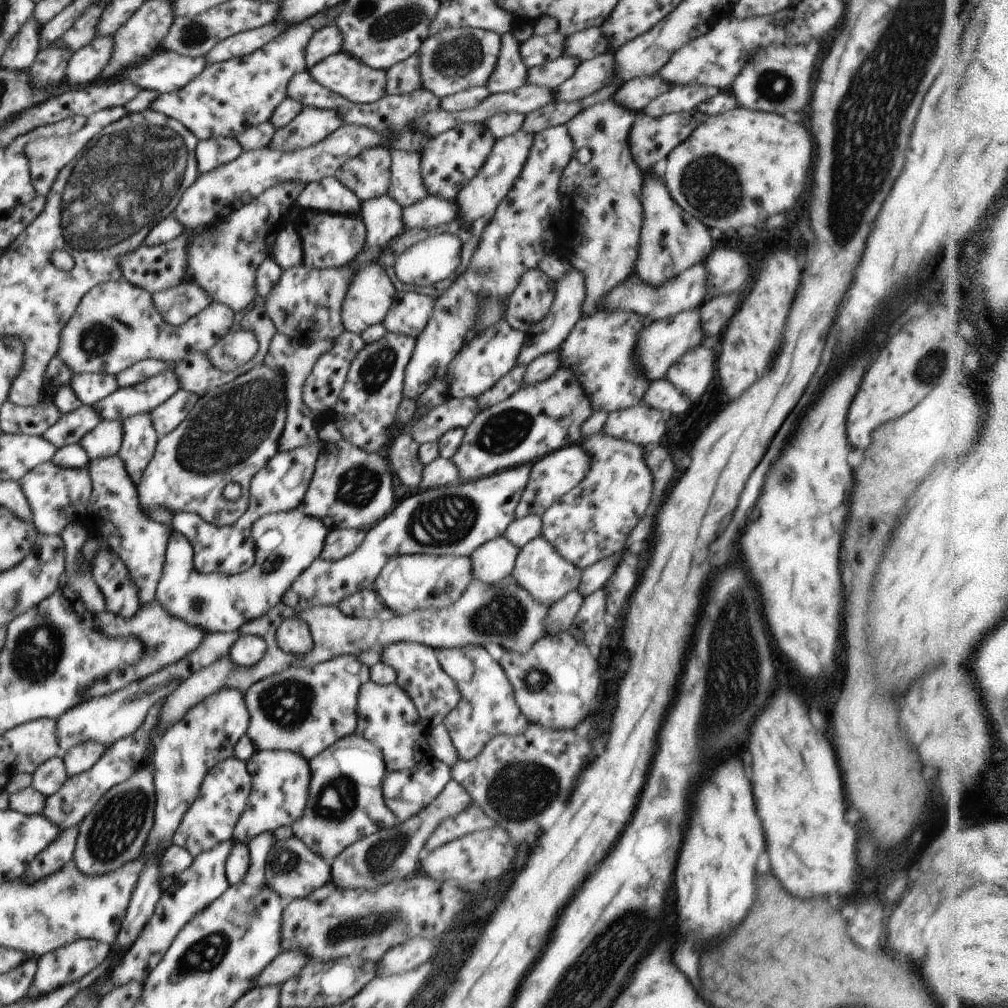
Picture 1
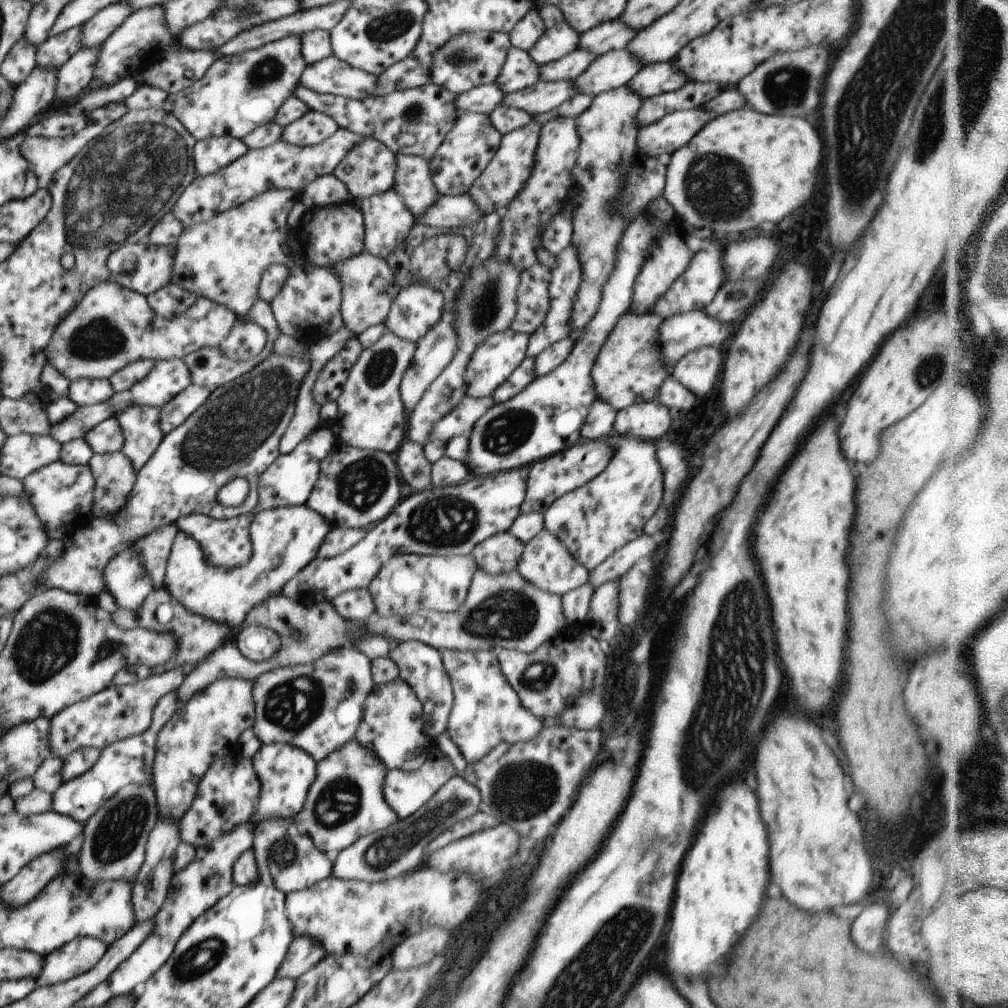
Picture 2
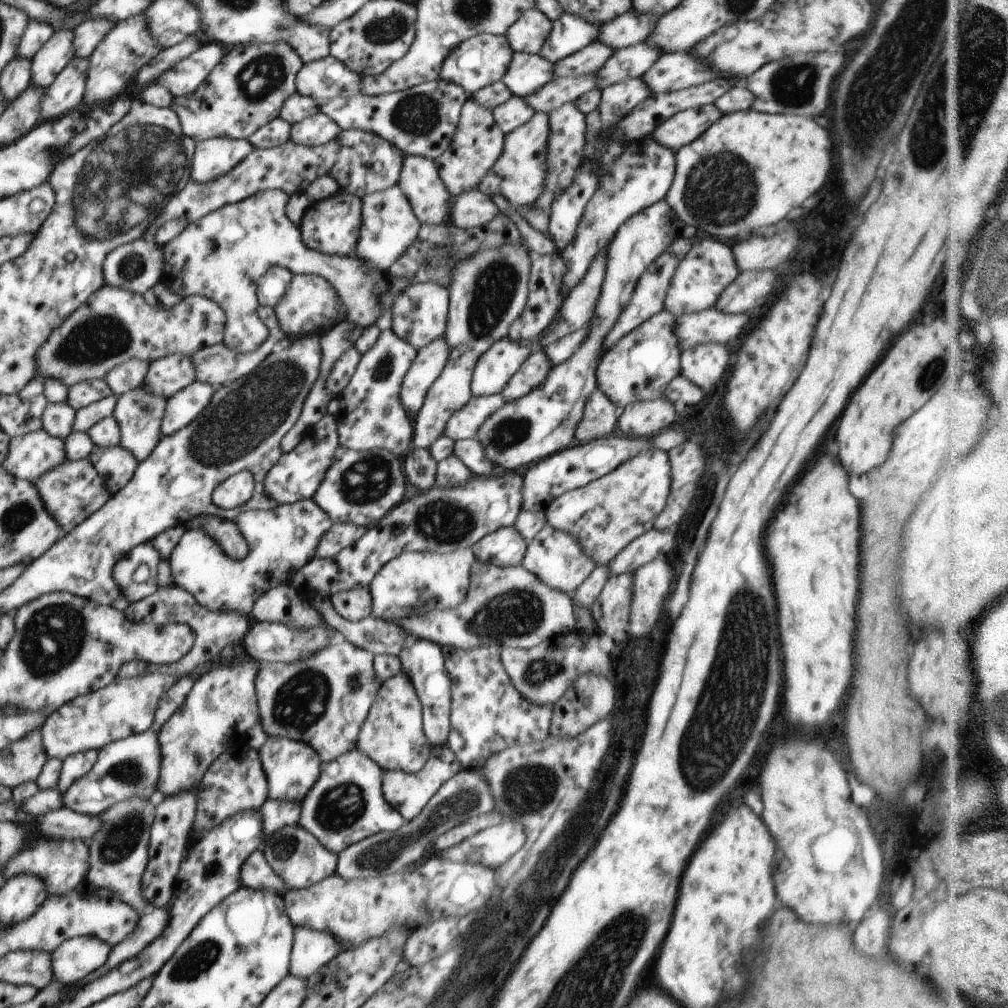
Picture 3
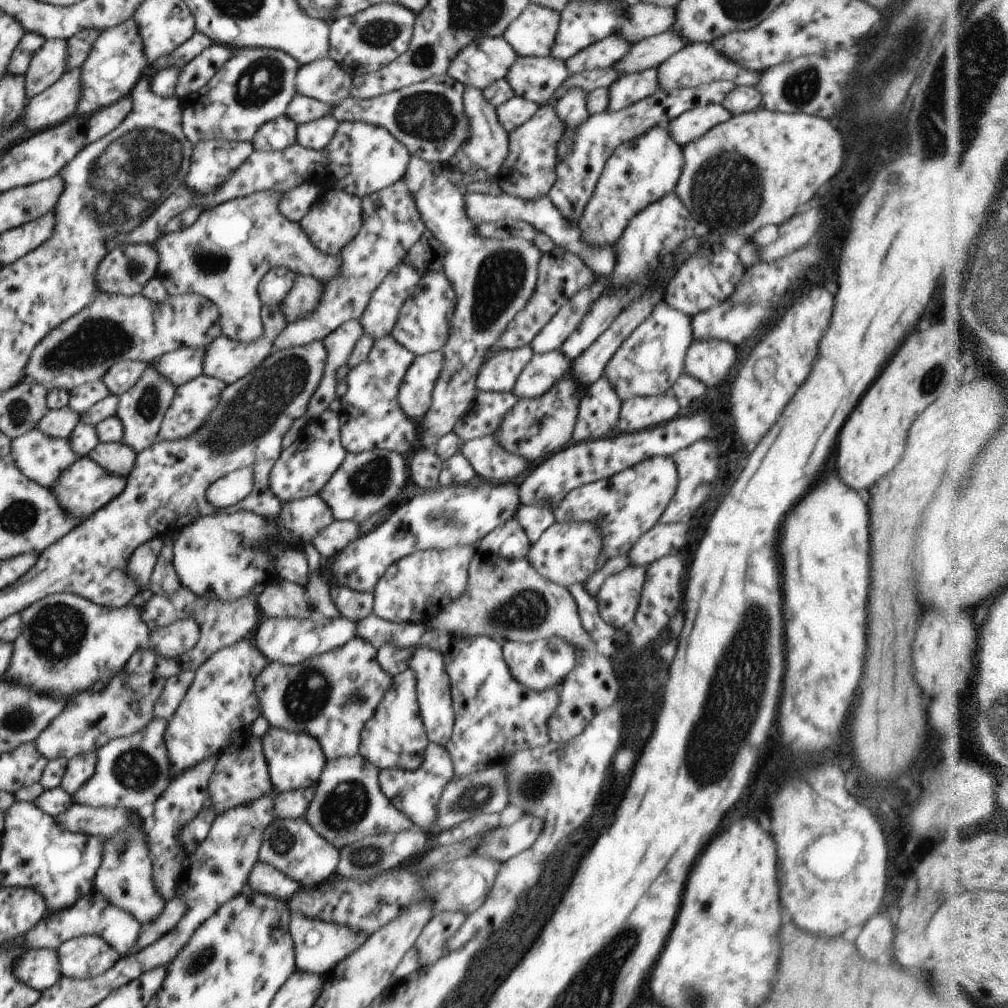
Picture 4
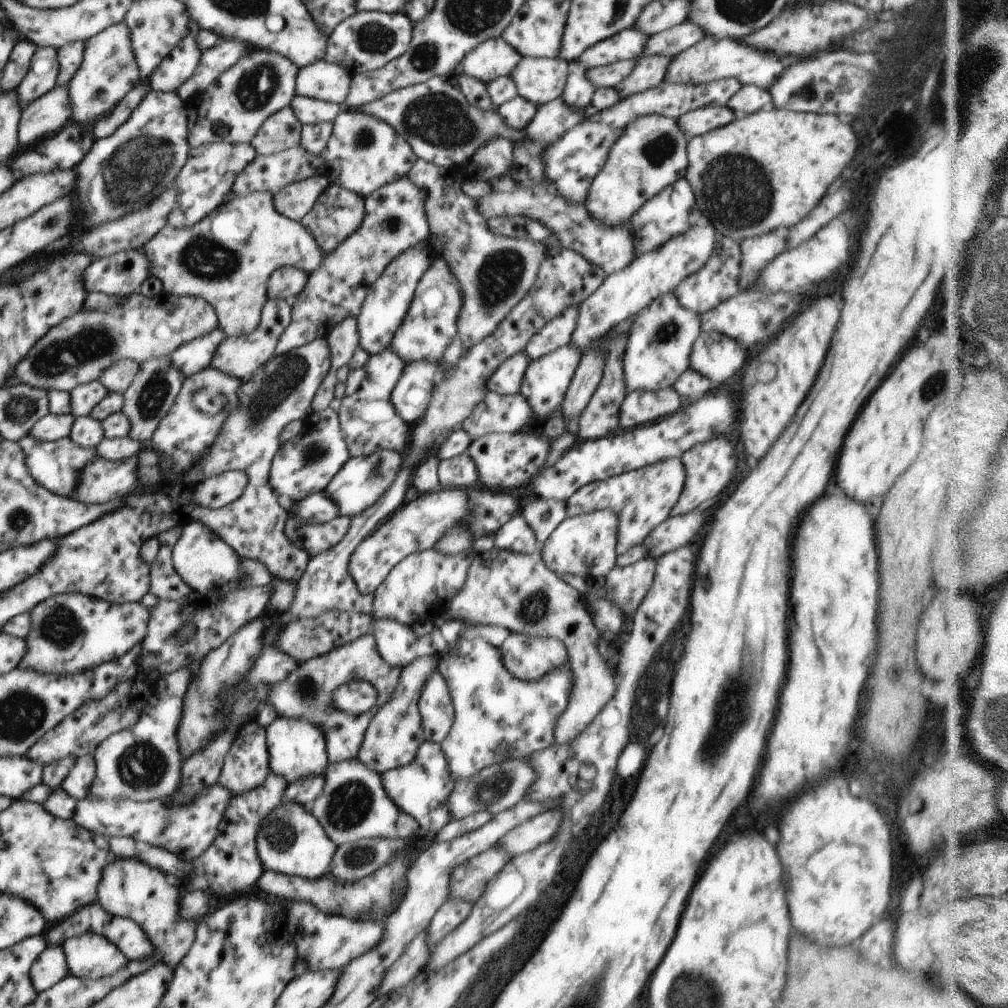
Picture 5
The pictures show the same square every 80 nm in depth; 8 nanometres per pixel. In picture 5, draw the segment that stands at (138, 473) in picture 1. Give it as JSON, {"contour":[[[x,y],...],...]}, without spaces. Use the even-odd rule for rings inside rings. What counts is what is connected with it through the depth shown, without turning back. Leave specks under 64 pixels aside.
{"contour":[[[169,355],[141,363],[132,384],[123,392],[122,412],[128,417],[131,427],[129,437],[140,444],[149,445],[153,432],[163,416],[170,410],[176,395],[182,388],[183,373],[171,365]]]}

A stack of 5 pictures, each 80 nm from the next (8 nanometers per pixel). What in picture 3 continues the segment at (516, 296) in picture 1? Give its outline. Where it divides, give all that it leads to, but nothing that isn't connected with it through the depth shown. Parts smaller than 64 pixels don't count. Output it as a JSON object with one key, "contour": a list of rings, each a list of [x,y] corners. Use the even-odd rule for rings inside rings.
{"contour":[[[554,251],[550,255],[535,255],[527,282],[527,301],[521,316],[509,328],[508,337],[513,341],[534,342],[536,338],[548,327],[559,312],[564,299],[561,298],[561,280],[569,268],[569,263],[561,259],[561,254]]]}

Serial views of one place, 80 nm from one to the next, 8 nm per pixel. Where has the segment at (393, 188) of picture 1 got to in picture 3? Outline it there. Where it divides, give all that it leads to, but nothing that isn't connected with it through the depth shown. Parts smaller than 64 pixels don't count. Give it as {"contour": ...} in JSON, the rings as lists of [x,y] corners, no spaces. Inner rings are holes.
{"contour":[[[406,155],[397,185],[402,189],[402,192],[405,192],[414,214],[421,223],[452,226],[449,220],[449,206],[453,205],[453,198],[446,190],[433,160],[424,158],[422,155]]]}

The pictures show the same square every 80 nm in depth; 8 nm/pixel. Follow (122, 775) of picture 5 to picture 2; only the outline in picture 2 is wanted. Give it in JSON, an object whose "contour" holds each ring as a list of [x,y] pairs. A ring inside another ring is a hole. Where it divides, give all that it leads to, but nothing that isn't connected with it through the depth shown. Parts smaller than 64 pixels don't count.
{"contour":[[[166,694],[160,698],[160,702],[154,708],[154,714],[151,716],[150,726],[137,734],[115,742],[101,750],[100,758],[88,772],[63,782],[62,786],[53,793],[53,808],[50,811],[69,816],[76,822],[85,823],[107,801],[114,796],[121,788],[129,784],[152,784],[153,762],[156,754],[156,743],[158,733],[162,727],[173,717],[176,712],[176,694]]]}

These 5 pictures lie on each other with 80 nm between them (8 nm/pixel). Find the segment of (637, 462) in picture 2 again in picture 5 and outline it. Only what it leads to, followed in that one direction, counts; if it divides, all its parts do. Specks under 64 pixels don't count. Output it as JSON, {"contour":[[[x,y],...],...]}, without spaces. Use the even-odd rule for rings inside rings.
{"contour":[[[679,458],[659,460],[654,464],[579,488],[565,501],[566,514],[568,517],[573,517],[587,510],[607,510],[617,514],[615,549],[617,554],[621,555],[642,544],[653,528],[669,517],[670,511],[683,493],[685,480],[686,471]]]}

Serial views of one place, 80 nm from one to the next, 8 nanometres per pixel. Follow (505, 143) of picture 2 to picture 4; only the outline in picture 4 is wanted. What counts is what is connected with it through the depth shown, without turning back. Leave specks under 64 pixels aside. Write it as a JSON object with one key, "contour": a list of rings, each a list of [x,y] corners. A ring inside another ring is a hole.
{"contour":[[[539,105],[536,114],[529,121],[509,132],[509,151],[503,168],[490,178],[498,182],[504,193],[524,200],[538,200],[550,194],[550,188],[553,188],[557,178],[557,144],[565,129],[565,124],[557,117],[553,107]]]}

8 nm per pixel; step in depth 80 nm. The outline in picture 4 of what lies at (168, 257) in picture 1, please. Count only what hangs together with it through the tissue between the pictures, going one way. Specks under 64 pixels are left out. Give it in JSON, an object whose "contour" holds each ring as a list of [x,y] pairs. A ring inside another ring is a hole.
{"contour":[[[122,243],[98,265],[98,291],[126,296],[140,294],[146,283],[156,277],[158,263],[154,245]]]}

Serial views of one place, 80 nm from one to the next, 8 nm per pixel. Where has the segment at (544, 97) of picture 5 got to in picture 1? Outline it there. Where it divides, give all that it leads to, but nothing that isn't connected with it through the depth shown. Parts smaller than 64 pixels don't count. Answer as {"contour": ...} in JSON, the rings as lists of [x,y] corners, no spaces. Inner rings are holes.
{"contour":[[[514,34],[501,35],[501,47],[493,73],[484,86],[491,94],[518,90],[527,83],[528,68],[519,51],[519,42]]]}

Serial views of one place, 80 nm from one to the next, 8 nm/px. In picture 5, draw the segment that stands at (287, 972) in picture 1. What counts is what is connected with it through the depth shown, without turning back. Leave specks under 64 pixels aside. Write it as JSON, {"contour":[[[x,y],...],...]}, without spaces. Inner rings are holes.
{"contour":[[[292,902],[288,912],[288,930],[292,932],[298,956],[306,960],[308,970],[336,970],[374,948],[380,942],[384,926],[374,922],[354,922],[338,916],[326,916],[306,902]]]}

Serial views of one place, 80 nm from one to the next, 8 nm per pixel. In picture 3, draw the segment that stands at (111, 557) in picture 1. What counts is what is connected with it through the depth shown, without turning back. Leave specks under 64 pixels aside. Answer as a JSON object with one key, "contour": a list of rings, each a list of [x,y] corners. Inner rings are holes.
{"contour":[[[151,541],[139,544],[117,560],[112,576],[122,592],[122,602],[137,603],[159,587],[157,566],[160,561]]]}

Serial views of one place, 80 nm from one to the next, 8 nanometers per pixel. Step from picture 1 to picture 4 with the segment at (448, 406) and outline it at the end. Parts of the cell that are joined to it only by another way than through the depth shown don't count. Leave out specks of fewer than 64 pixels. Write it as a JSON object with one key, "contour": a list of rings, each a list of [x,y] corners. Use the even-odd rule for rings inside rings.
{"contour":[[[476,392],[475,399],[454,423],[452,432],[463,441],[490,436],[499,427],[502,415],[505,415],[518,399],[512,392]]]}

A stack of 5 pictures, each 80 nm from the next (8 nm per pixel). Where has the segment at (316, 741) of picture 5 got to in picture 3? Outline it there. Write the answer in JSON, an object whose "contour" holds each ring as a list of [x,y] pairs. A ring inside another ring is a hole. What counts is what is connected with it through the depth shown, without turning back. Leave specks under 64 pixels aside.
{"contour":[[[268,737],[258,751],[262,770],[266,775],[268,800],[300,805],[320,776],[321,764],[318,754],[304,742],[292,742],[286,738],[280,740],[274,737]]]}

